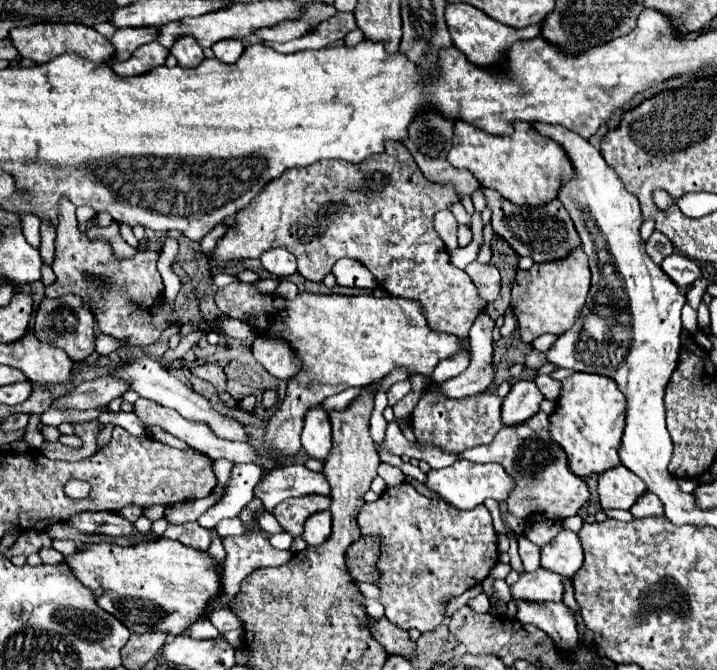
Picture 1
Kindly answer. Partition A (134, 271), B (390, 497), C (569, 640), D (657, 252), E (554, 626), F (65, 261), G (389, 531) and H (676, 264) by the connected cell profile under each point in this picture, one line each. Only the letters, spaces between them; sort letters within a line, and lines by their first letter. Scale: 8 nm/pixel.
A F
B G
C E
D
H

